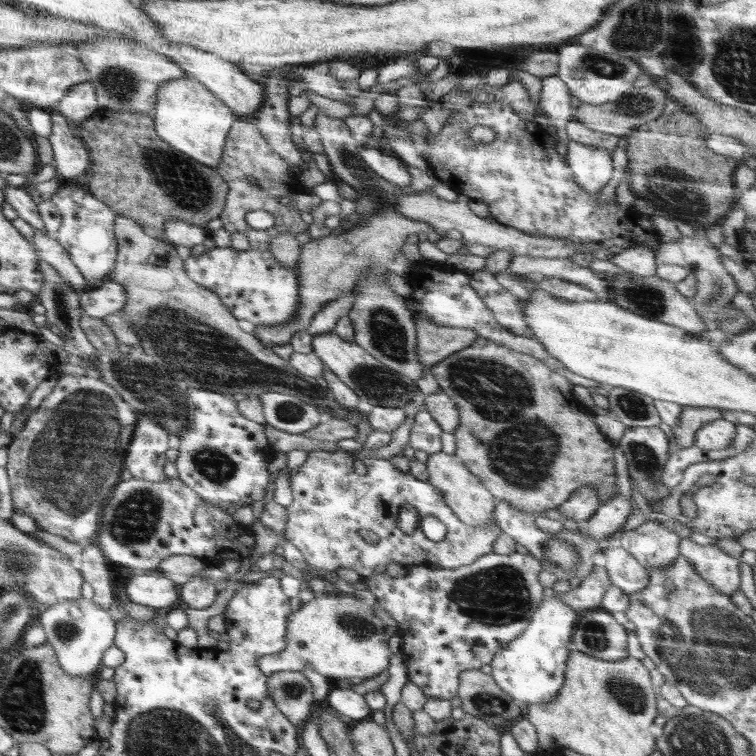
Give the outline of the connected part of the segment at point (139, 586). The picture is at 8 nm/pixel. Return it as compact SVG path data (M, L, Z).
M152 570L144 574L136 574L128 580L126 594L132 602L152 608L168 608L179 598L178 584L166 578L162 572Z

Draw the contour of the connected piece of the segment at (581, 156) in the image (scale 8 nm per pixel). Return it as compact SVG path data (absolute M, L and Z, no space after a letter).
M569 140L567 147L567 164L574 180L582 190L592 194L600 193L612 178L612 155L606 149L582 146L572 140Z

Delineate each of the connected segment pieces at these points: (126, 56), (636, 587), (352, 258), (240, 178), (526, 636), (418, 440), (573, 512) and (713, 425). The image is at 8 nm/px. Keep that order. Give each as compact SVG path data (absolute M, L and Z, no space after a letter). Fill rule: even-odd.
M85 40L70 46L69 50L88 71L89 81L96 87L97 105L102 109L152 113L158 87L166 81L188 77L171 58L130 41Z
M619 544L603 549L610 583L624 593L638 593L649 586L649 571Z
M322 111L314 119L315 129L320 135L325 155L331 164L332 172L358 194L356 213L343 217L341 225L329 235L311 239L304 244L299 258L299 300L294 317L286 325L254 326L254 336L266 348L272 351L273 346L284 346L292 340L292 336L304 330L310 320L322 310L326 302L332 302L346 292L352 290L356 283L363 279L376 265L382 265L389 271L400 276L408 276L415 272L415 265L406 259L401 246L409 234L432 232L433 226L402 216L395 208L396 199L400 195L411 195L422 191L430 191L436 183L442 180L428 168L422 171L410 168L411 183L406 188L396 186L378 176L359 155L360 143L352 137L350 130L342 119L330 118Z
M237 118L228 131L224 152L220 164L215 171L227 182L229 191L226 197L225 207L220 213L224 230L231 234L243 232L249 240L251 249L266 250L271 240L279 234L291 232L297 235L299 232L308 230L309 224L302 221L301 211L282 205L279 199L288 194L300 194L306 187L298 184L296 176L290 176L288 168L292 167L267 143L262 136L256 121L253 118ZM253 210L266 210L275 216L275 223L268 230L254 230L246 222L246 214Z
M542 597L540 606L523 633L494 655L490 663L492 672L489 675L516 701L525 702L527 705L550 702L563 685L569 643L578 617L575 610L562 599Z
M423 405L414 417L409 444L414 450L423 451L428 455L438 454L442 448L441 431L440 425Z
M581 486L558 509L566 519L574 519L583 523L591 518L600 505L601 502L595 488L593 486Z
M722 418L708 422L696 431L693 446L701 450L715 451L732 447L736 436L736 425Z

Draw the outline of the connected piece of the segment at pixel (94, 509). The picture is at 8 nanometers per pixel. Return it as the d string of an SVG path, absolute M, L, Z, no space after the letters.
M58 377L54 390L6 448L13 508L31 516L41 530L71 542L95 538L106 502L120 482L136 418L138 414L100 378Z

